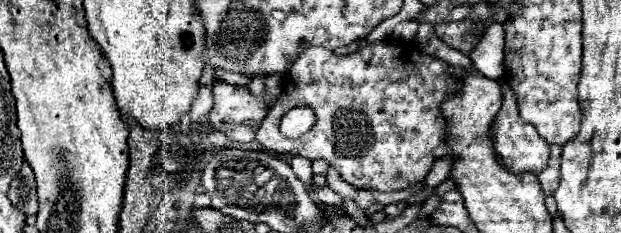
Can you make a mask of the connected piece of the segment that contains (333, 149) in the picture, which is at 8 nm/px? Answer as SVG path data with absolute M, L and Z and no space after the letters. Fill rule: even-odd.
M378 40L366 44L352 54L334 54L328 48L308 48L292 64L284 78L282 92L268 116L262 120L256 142L268 152L286 152L290 156L300 154L308 160L328 160L348 184L360 190L392 192L402 190L414 182L422 182L434 166L434 150L446 140L448 122L442 114L442 102L462 90L462 80L450 72L450 64L424 54L410 44L394 40ZM294 106L308 106L316 116L316 124L300 138L288 140L280 136L278 120L282 112Z

